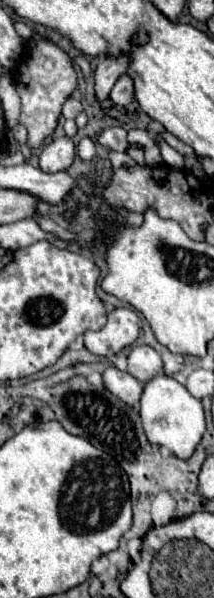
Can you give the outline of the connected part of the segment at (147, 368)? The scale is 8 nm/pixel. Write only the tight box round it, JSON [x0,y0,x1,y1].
[127,345,163,383]

